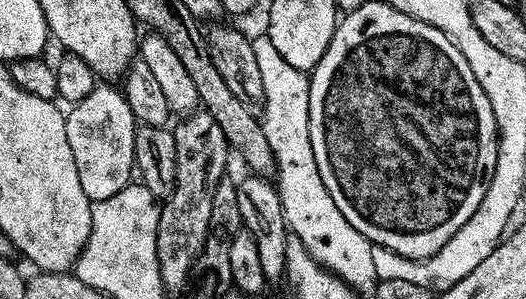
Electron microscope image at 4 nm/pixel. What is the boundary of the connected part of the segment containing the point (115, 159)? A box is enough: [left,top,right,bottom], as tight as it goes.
[65,86,137,200]

